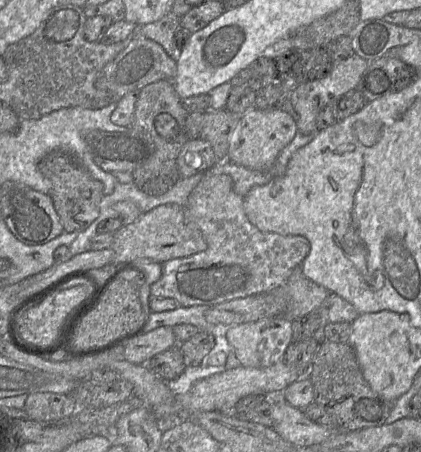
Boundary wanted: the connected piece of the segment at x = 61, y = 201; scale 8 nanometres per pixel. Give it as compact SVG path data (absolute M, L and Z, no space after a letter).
M53 151L41 159L40 172L51 183L50 197L65 232L85 230L100 213L100 203L104 196L103 184L94 179L69 155Z

